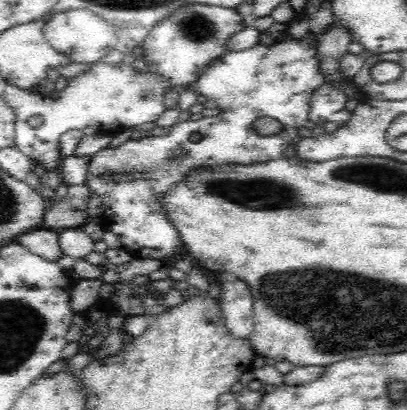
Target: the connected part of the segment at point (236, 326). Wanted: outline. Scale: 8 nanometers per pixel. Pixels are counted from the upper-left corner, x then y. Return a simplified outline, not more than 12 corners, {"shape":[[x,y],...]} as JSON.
{"shape":[[240,279],[221,284],[219,303],[230,334],[248,338],[253,298]]}

